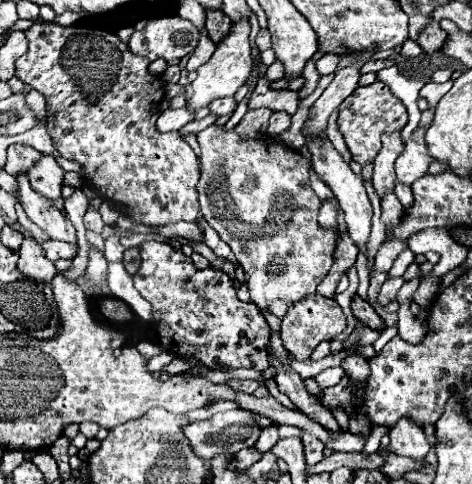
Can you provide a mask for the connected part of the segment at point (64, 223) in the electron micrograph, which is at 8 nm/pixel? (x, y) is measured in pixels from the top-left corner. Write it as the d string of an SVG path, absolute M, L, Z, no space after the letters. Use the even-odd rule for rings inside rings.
M18 174L16 182L18 182L16 200L24 208L26 216L34 224L38 224L44 232L48 232L54 240L76 242L76 230L64 210L64 200L62 198L50 200L34 192L34 188L28 182L28 174Z

